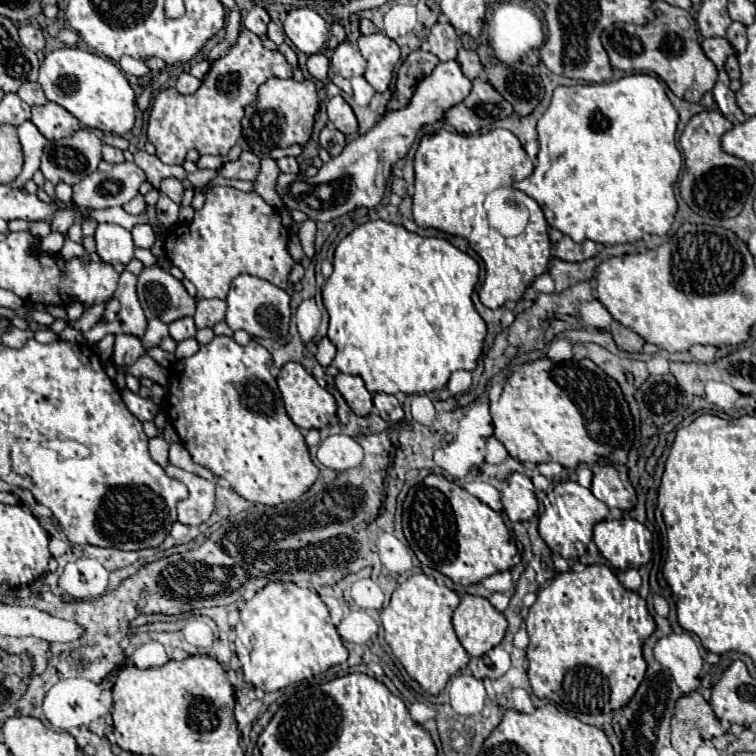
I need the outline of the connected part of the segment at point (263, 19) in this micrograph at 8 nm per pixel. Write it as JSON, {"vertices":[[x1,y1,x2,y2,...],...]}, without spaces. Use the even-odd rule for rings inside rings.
{"vertices":[[254,5,254,7,246,13,246,17,244,17,244,27,250,29,252,33,260,35,260,37,266,35,268,23,270,23,270,17,268,17,266,9,260,7,260,5]]}

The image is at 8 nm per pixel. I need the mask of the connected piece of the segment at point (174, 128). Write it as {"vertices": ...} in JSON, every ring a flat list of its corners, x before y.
{"vertices":[[244,33,238,41,238,47,232,47,224,57,214,61,210,65,210,71,202,79,202,85,196,93,182,97,176,89,162,89,154,97,154,105,150,111,148,119,148,141,154,143,156,147,156,157,166,163,166,165,180,165,190,149,196,149,200,155,226,155,234,143,240,139,242,131,242,117,244,117,244,107,248,103,256,103,258,87,268,79,268,77,290,77,292,75,292,65,286,61,286,57,280,51,268,51,266,47,260,47,260,39,252,33]]}

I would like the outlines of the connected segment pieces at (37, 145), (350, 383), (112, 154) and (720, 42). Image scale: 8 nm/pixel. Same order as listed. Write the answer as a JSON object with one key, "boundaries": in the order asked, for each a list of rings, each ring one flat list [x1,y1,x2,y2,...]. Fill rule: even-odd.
{"boundaries":[[[24,121,18,127,18,137,20,137,20,143,24,149,24,167,22,167,22,173,14,179,14,185,18,189,24,189,26,181,30,181,32,175,40,169,40,157,42,157,46,139,42,137,42,133,36,129,36,125,32,121]],[[340,373,336,377,336,387,342,393,342,397,346,399,348,407,356,413,356,415,368,415,374,409,372,403,372,395,368,393,368,389,364,387,364,381,358,375,344,375]],[[104,145,104,149,102,149,102,157,104,157,106,163,124,163,124,155,122,155,122,151,116,149,116,147,108,147,108,145]],[[726,37,704,39,702,41,702,49,704,49,706,57,718,67,718,71,724,67,724,59,728,59,728,55,736,55,736,49,728,43]]]}

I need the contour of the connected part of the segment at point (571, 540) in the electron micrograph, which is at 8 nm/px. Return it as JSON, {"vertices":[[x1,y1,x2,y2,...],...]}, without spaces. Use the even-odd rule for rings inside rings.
{"vertices":[[566,481,558,483,552,493,544,499,544,513,540,515,538,531,544,543,552,549,552,553,562,555,564,559,576,559,584,554,588,543,592,541,592,529,598,521,604,521,610,515,610,509,592,495,590,489,580,483]]}

